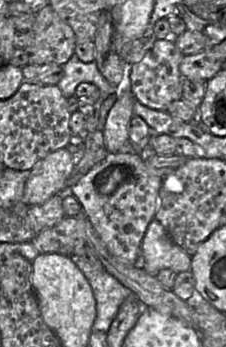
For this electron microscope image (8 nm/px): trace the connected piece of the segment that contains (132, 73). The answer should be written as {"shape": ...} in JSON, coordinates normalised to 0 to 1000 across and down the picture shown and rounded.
{"shape":[[[770,110],[690,112],[673,138],[624,176],[562,187],[575,254],[593,280],[633,303],[708,320],[739,320],[748,303],[805,282],[810,222],[792,190],[814,156],[770,124]]]}

